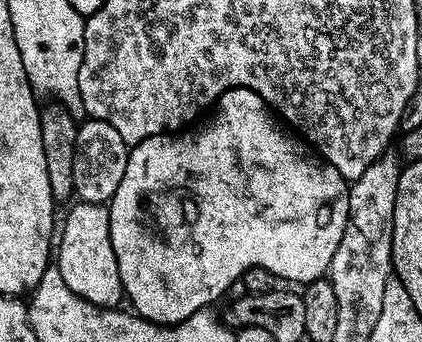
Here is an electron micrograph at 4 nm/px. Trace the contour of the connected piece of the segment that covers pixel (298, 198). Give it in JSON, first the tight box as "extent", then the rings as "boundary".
{"extent":[107,86,350,326],"boundary":[[[242,86],[228,90],[221,95],[212,114],[213,119],[198,130],[185,128],[180,132],[156,134],[136,143],[129,152],[127,172],[123,172],[123,180],[119,180],[119,188],[115,188],[115,196],[107,203],[111,246],[118,260],[124,297],[139,317],[146,318],[148,322],[158,322],[161,326],[174,326],[187,320],[195,312],[212,307],[212,302],[219,301],[233,285],[236,287],[240,283],[247,268],[262,266],[277,275],[278,279],[285,281],[286,278],[287,281],[298,284],[314,282],[328,271],[335,256],[335,248],[339,248],[339,240],[343,240],[343,228],[349,222],[350,183],[346,182],[339,168],[335,168],[326,158],[321,157],[314,147],[298,137],[292,129],[282,125],[275,117],[274,111],[257,93]]]}

